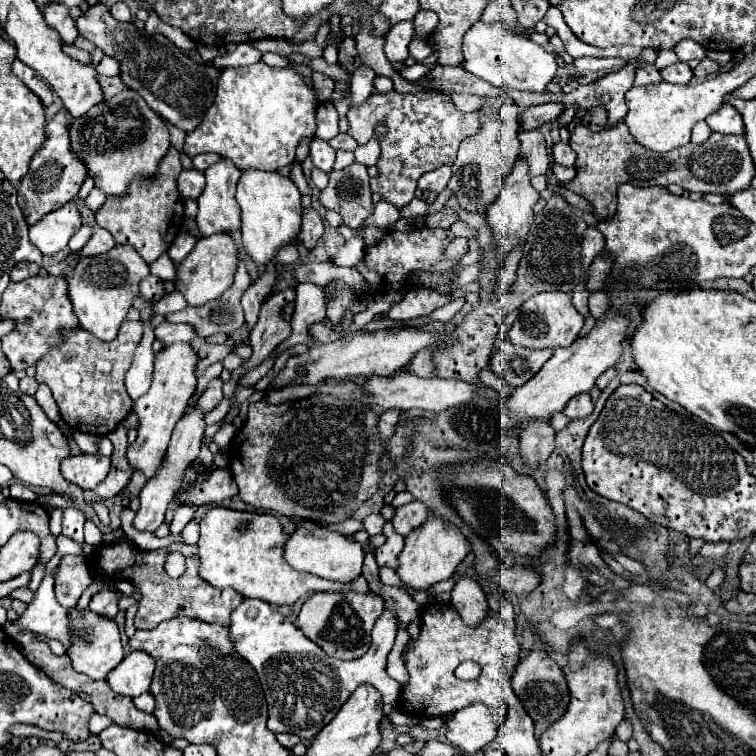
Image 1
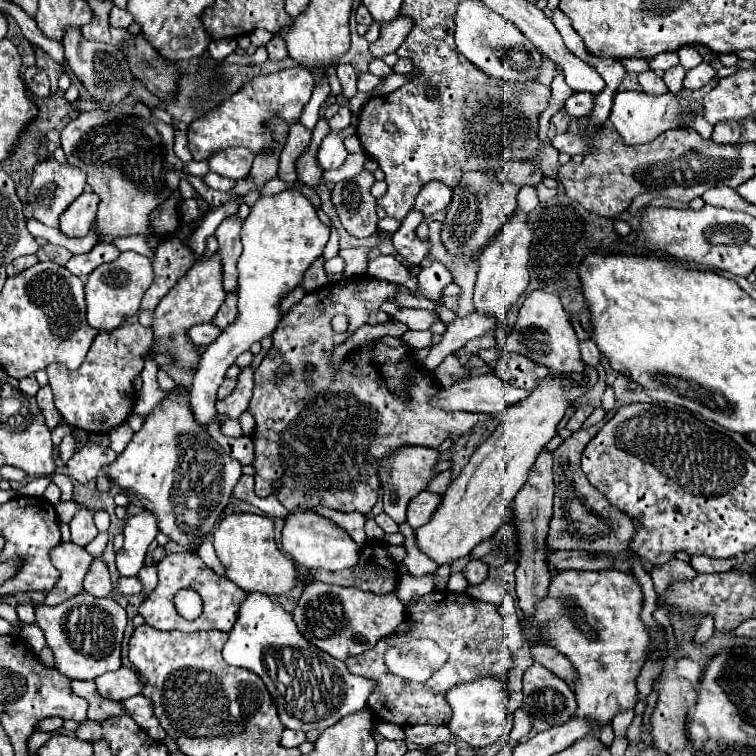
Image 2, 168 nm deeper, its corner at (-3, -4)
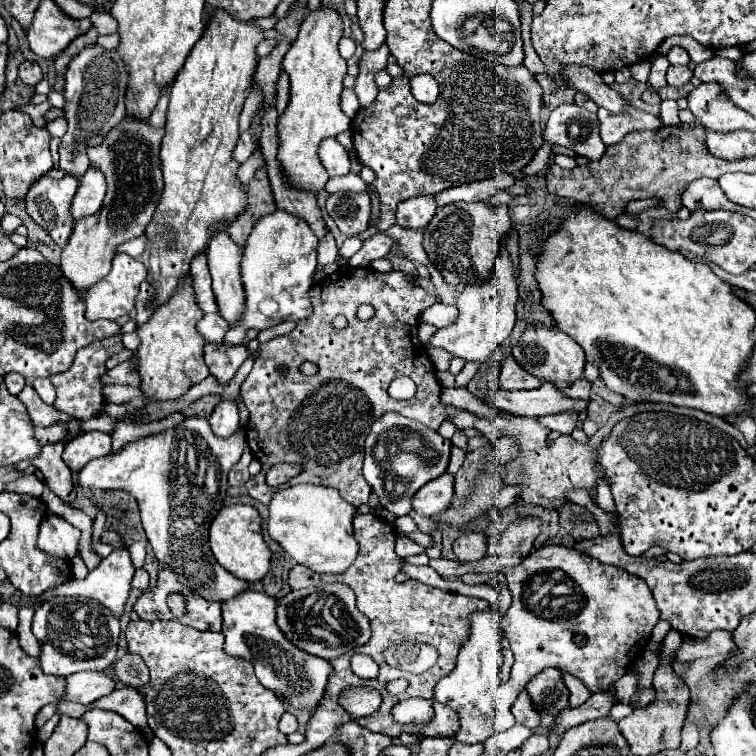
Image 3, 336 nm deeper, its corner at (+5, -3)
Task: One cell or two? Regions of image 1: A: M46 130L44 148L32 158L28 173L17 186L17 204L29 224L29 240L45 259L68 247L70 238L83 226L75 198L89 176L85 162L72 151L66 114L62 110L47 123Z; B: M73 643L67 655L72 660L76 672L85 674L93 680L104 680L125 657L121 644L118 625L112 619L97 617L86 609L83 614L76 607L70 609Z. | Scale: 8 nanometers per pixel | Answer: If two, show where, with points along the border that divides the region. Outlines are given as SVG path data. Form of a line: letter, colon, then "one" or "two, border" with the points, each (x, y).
A: two, border (74, 201), (68, 201), (57, 209), (49, 211), (29, 226)
B: one

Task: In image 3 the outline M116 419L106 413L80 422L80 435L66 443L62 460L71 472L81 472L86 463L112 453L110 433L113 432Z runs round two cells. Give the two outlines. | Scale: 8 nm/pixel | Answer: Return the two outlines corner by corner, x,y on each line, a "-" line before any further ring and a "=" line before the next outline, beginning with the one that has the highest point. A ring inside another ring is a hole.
101,412
100,415
88,419
88,421
80,422
80,430
82,432
88,432
91,430
98,430
104,433
112,433
115,425
118,423
116,419
112,419
106,413
=
98,430
81,432
66,443
62,460
71,472
81,472
86,463
112,453
110,434

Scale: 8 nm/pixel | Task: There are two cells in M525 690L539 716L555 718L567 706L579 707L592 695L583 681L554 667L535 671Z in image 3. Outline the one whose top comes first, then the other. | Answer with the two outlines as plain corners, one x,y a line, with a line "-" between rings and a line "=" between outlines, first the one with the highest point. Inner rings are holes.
549,667
535,671
525,686
531,703
539,716
551,715
557,718
568,704
568,689
562,679
562,670
=
562,672
562,679
564,681
565,687
568,689
568,704
572,707
579,707
582,703
586,703
591,697
591,692
583,681
580,681
575,676
572,676
570,673

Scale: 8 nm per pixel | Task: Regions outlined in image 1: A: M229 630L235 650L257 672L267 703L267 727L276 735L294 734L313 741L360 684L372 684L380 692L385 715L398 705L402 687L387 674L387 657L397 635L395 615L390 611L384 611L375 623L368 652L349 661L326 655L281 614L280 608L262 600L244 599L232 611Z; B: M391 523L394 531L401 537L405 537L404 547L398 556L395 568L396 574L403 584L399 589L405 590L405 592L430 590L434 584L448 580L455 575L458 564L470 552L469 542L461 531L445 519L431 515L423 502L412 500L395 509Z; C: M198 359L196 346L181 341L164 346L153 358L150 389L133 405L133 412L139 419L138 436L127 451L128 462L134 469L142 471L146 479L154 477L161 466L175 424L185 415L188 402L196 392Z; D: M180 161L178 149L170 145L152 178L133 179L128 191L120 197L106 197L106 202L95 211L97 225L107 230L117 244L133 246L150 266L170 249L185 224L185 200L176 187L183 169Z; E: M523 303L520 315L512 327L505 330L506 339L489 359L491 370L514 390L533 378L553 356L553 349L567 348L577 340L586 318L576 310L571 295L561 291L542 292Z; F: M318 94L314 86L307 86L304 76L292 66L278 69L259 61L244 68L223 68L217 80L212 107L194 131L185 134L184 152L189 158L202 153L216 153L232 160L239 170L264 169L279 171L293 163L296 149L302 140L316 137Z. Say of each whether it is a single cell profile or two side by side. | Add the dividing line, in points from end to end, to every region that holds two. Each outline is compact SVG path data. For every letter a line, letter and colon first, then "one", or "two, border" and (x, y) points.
A: one
B: two, border (430, 514), (418, 528), (412, 530), (405, 537)
C: one
D: one
E: two, border (506, 339), (525, 347), (550, 347), (552, 349)
F: one

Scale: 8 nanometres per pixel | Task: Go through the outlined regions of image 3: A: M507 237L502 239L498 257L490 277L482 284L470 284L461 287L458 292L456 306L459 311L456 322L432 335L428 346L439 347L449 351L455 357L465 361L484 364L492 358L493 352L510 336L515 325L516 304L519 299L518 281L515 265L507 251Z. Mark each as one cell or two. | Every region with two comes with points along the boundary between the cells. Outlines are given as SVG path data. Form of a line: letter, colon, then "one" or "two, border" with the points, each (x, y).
A: one

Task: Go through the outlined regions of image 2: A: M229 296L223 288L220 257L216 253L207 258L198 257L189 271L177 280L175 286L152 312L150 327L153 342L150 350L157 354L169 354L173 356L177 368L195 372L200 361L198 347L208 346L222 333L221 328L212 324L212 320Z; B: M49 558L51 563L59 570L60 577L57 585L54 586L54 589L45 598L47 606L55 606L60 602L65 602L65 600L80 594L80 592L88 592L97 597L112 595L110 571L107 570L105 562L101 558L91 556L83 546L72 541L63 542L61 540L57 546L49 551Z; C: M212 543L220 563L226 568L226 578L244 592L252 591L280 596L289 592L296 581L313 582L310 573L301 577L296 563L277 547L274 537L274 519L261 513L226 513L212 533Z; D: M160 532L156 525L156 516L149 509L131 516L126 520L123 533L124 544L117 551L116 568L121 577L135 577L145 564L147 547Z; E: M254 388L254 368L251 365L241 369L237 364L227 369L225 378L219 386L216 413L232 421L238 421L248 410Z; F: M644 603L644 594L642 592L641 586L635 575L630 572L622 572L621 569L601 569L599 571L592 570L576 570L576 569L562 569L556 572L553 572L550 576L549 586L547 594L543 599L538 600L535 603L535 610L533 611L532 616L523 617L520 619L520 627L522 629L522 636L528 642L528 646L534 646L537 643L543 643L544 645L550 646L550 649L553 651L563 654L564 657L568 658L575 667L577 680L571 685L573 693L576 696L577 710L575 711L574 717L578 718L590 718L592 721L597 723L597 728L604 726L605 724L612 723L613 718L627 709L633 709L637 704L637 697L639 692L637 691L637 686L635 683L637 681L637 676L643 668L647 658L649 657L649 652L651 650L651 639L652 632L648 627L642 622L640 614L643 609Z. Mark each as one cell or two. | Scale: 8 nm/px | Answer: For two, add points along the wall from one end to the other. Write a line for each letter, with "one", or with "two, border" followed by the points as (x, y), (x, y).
A: two, border (211, 323), (198, 323), (187, 331), (187, 336), (197, 347)
B: two, border (94, 557), (82, 577), (81, 586), (84, 591)
C: one
D: one
E: two, border (242, 369), (232, 391), (225, 397), (218, 399)
F: one

